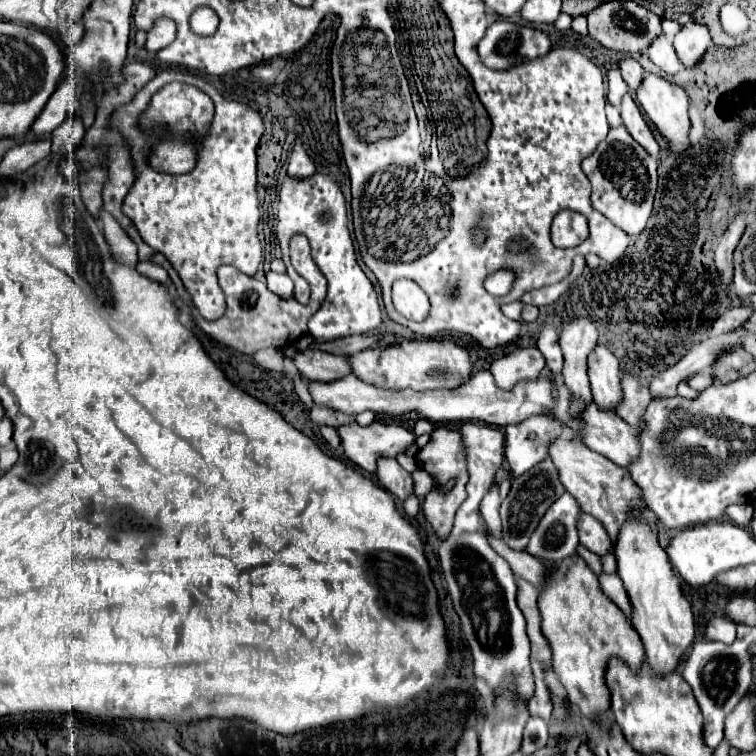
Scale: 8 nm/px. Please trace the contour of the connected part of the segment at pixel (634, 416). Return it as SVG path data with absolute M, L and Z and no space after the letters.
M622 372L622 402L618 404L618 416L632 426L640 426L640 418L650 404L650 392L630 372Z

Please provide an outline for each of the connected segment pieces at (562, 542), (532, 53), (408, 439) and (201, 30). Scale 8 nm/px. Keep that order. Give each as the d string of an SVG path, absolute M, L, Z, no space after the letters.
M564 492L540 520L526 552L550 562L572 556L578 546L578 514L578 500Z
M496 20L494 24L488 26L486 36L480 40L478 54L488 68L506 70L506 68L520 64L526 58L540 58L540 56L548 54L550 48L552 48L552 44L550 44L550 38L546 32L530 28L530 26L520 26L520 24L514 24L508 20Z
M374 420L370 426L360 426L352 422L350 426L340 426L338 434L346 458L366 472L376 470L376 460L380 456L394 458L416 440L412 428L404 428L400 424L384 420Z
M198 8L190 18L190 26L196 34L202 34L202 36L214 34L218 28L218 16L212 8Z

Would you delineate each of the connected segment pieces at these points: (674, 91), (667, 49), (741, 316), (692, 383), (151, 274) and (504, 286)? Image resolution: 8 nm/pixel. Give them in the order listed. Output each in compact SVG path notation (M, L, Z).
M646 72L646 78L642 80L642 86L636 90L636 98L650 116L650 120L658 126L660 134L664 134L670 140L670 150L680 154L688 148L688 128L690 128L690 118L688 118L688 96L686 92L672 80L666 80L662 76L656 76L652 72Z
M660 34L658 38L654 38L654 42L650 44L648 54L650 54L652 62L654 62L656 66L660 66L660 68L662 68L666 74L670 74L670 76L674 76L674 74L680 70L680 66L682 66L682 64L678 62L678 56L676 56L676 52L674 52L670 40L668 40L664 34Z
M738 306L738 308L730 308L724 314L720 314L720 318L714 322L710 336L718 336L718 334L728 334L730 330L742 330L742 326L746 326L746 318L750 318L754 310L750 306Z
M699 372L687 380L688 385L696 391L702 391L713 383L710 373Z
M140 262L138 266L136 266L136 270L142 274L142 276L146 276L146 278L154 278L154 282L168 282L168 274L166 274L166 270L162 268L162 266L158 266L158 264L152 264L152 262Z
M496 272L496 274L490 274L486 278L486 290L494 296L504 296L508 294L508 290L512 288L512 282L514 282L514 274L512 272Z

